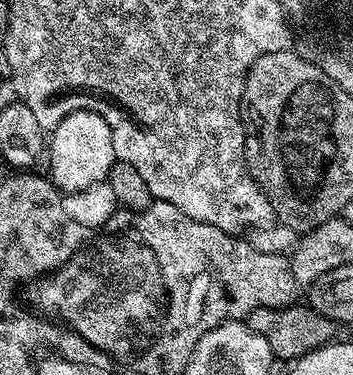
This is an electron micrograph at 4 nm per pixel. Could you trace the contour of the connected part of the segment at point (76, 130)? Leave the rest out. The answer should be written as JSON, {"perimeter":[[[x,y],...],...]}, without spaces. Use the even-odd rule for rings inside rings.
{"perimeter":[[[91,110],[67,114],[59,126],[51,129],[47,140],[47,160],[48,156],[47,175],[62,193],[87,190],[87,186],[106,183],[111,166],[118,160],[111,126],[107,126],[101,115]]]}

